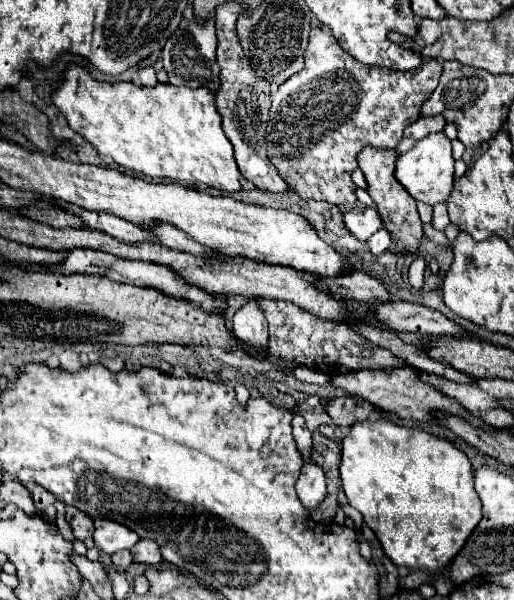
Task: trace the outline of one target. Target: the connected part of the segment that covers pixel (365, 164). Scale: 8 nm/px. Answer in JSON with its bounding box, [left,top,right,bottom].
[358,148,424,252]

